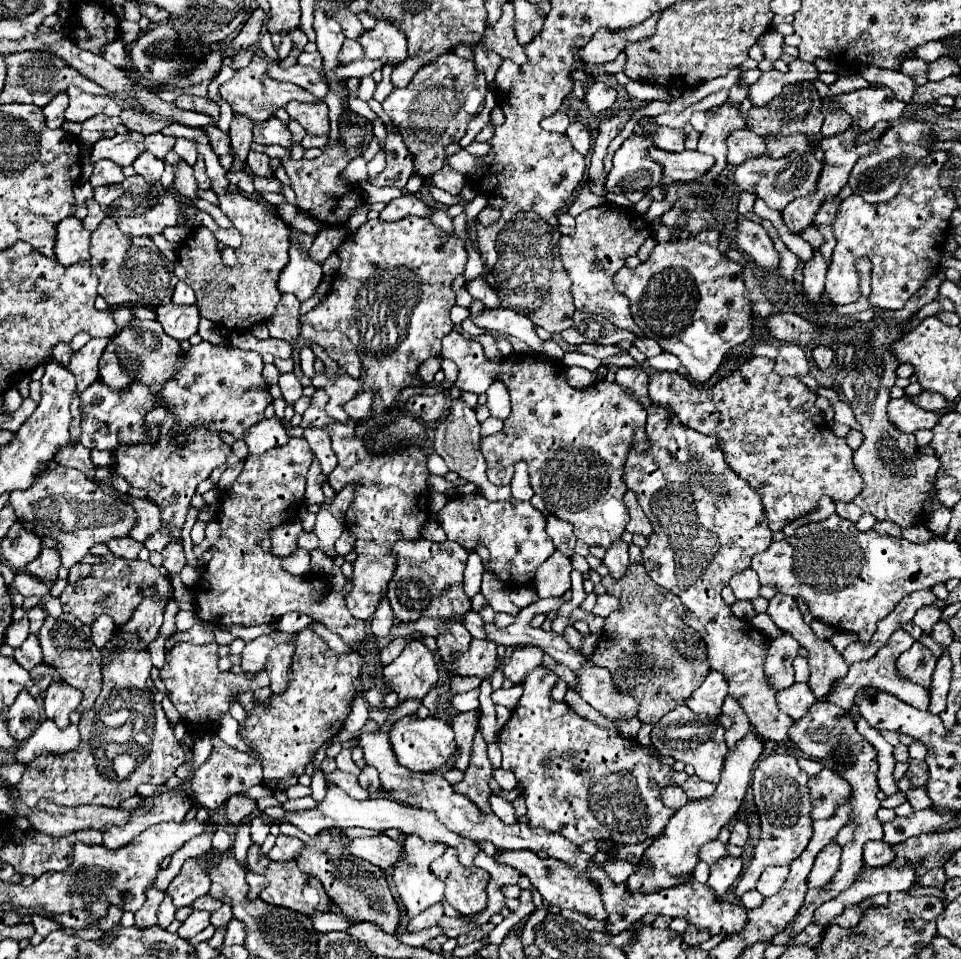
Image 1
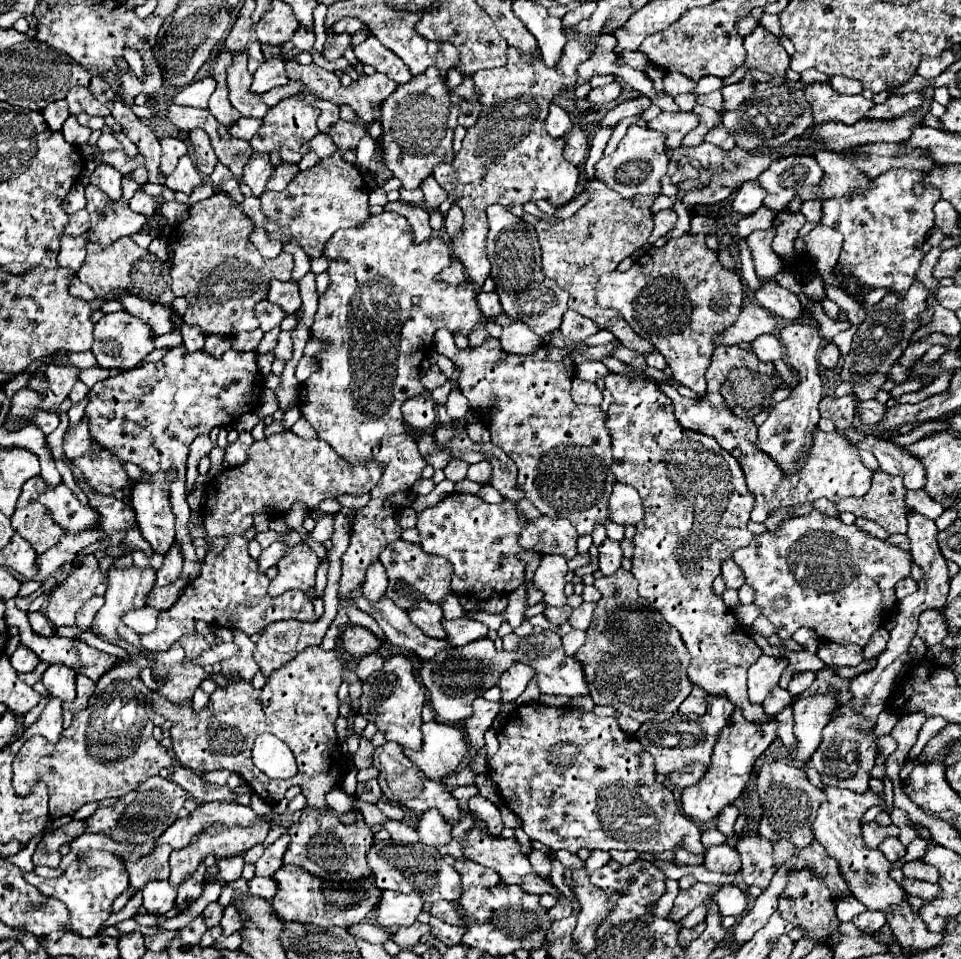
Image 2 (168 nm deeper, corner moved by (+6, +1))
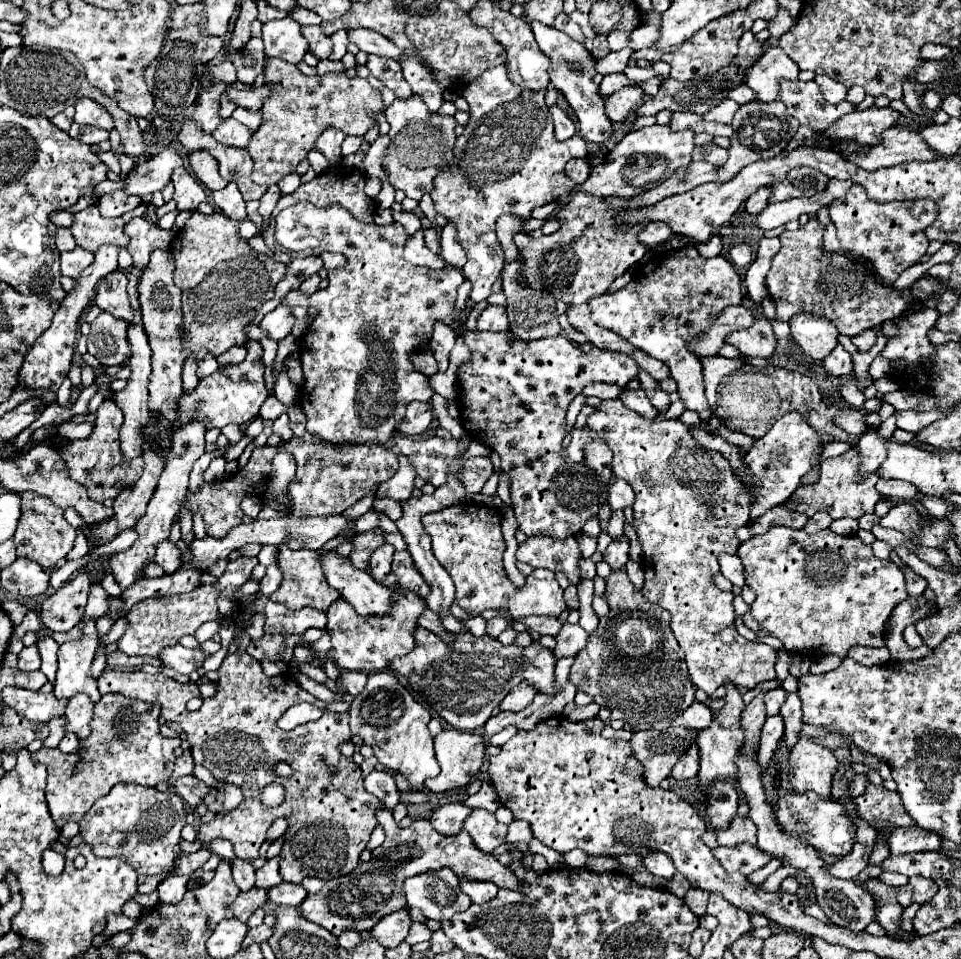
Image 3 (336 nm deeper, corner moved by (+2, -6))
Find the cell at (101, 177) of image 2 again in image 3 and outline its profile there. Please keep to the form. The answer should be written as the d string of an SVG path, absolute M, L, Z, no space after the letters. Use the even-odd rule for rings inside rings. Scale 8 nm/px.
M117 190L113 194L105 194L97 206L105 218L117 218L117 216L137 208L139 204L143 204L143 200L139 196L127 196L121 190Z

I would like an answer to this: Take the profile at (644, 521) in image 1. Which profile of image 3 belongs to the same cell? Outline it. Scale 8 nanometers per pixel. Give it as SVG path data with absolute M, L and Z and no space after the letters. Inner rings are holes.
M611 478L611 482L609 482L609 490L607 490L607 494L609 494L609 504L611 504L611 508L613 510L623 510L623 508L627 508L627 506L633 506L633 488L625 482L625 480L619 480L619 478Z

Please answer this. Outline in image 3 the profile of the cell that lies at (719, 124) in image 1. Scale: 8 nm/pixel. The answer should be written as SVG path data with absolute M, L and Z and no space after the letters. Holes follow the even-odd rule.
M771 48L747 74L747 86L757 94L761 102L777 100L779 80L797 80L799 66L781 50Z

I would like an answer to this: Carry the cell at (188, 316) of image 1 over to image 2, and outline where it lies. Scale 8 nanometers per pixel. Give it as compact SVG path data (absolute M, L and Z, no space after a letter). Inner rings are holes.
M125 295L119 297L119 301L123 303L125 311L139 317L143 323L151 325L151 329L155 331L155 335L165 335L171 333L175 329L173 323L173 309L165 307L161 303L151 303L151 301L143 301L135 295Z

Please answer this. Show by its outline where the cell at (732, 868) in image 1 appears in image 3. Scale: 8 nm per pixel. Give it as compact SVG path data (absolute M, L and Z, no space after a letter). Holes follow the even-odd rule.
M739 844L735 848L721 848L719 846L713 850L713 854L727 872L741 872L745 876L763 868L771 860L769 854L761 852L753 844Z

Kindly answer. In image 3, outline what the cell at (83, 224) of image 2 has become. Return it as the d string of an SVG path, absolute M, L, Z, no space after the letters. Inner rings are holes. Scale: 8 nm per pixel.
M59 228L57 236L55 236L55 248L59 252L67 252L67 250L73 250L75 246L75 238L71 236L71 230L69 228Z

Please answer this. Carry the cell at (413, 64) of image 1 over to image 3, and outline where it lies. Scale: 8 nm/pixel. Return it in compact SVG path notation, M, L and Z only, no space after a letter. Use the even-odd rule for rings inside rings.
M269 58L265 66L265 84L271 86L271 94L261 108L263 122L247 144L247 152L253 158L251 180L255 184L271 186L283 176L295 172L297 164L307 158L325 128L337 128L347 136L365 136L373 126L373 116L385 110L381 92L375 90L369 80L359 76L349 78L343 72L305 76L297 66L279 58Z

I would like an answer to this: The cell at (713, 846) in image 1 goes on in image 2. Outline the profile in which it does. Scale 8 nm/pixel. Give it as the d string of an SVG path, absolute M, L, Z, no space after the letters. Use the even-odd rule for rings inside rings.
M678 848L675 851L673 863L677 866L683 865L700 865L701 857L693 853L687 852L684 848Z

